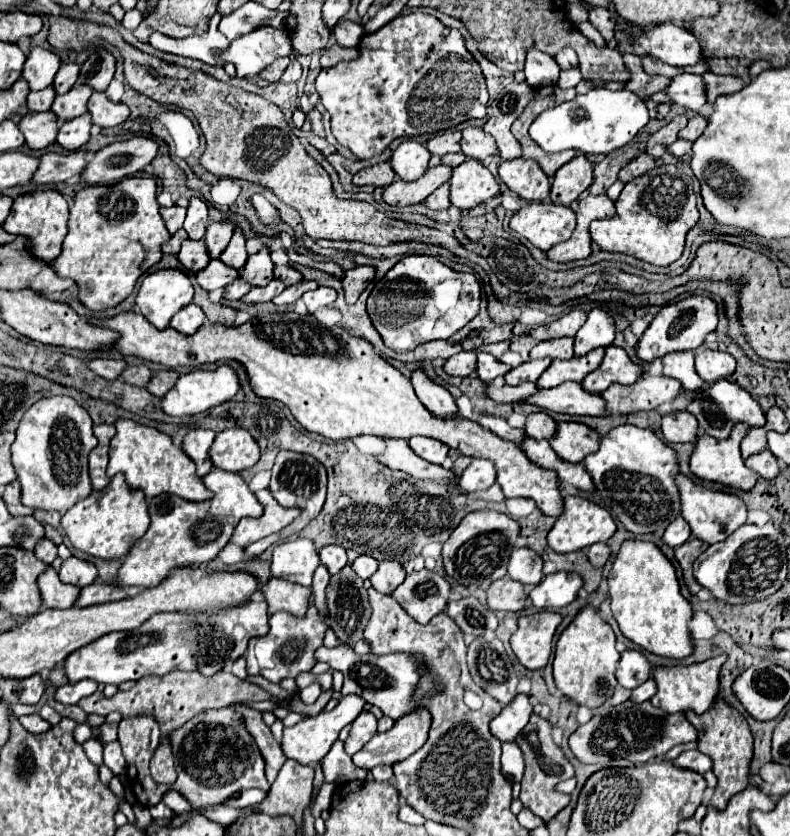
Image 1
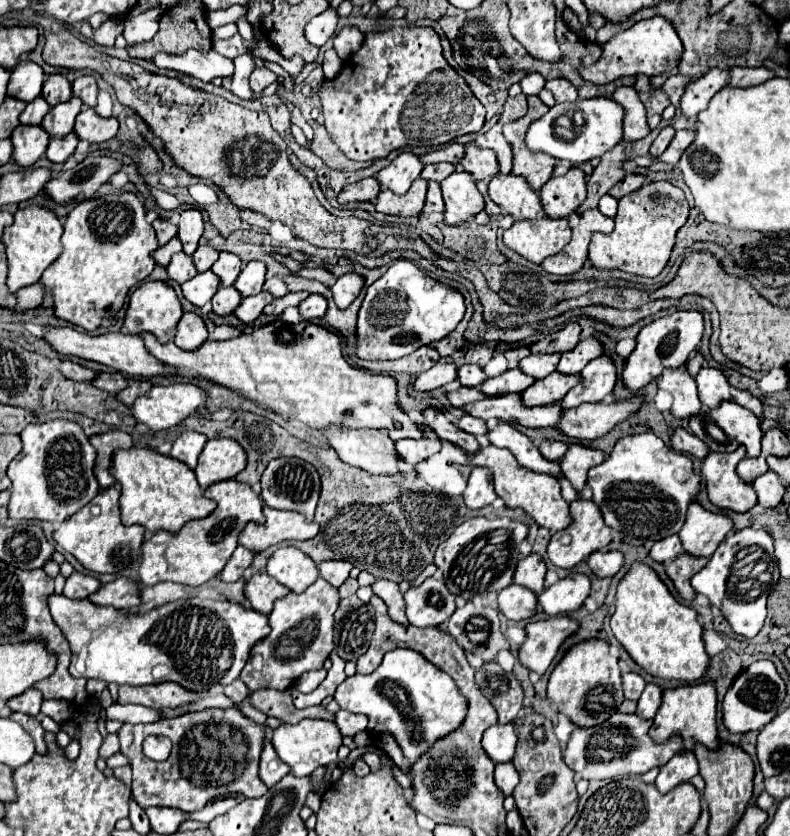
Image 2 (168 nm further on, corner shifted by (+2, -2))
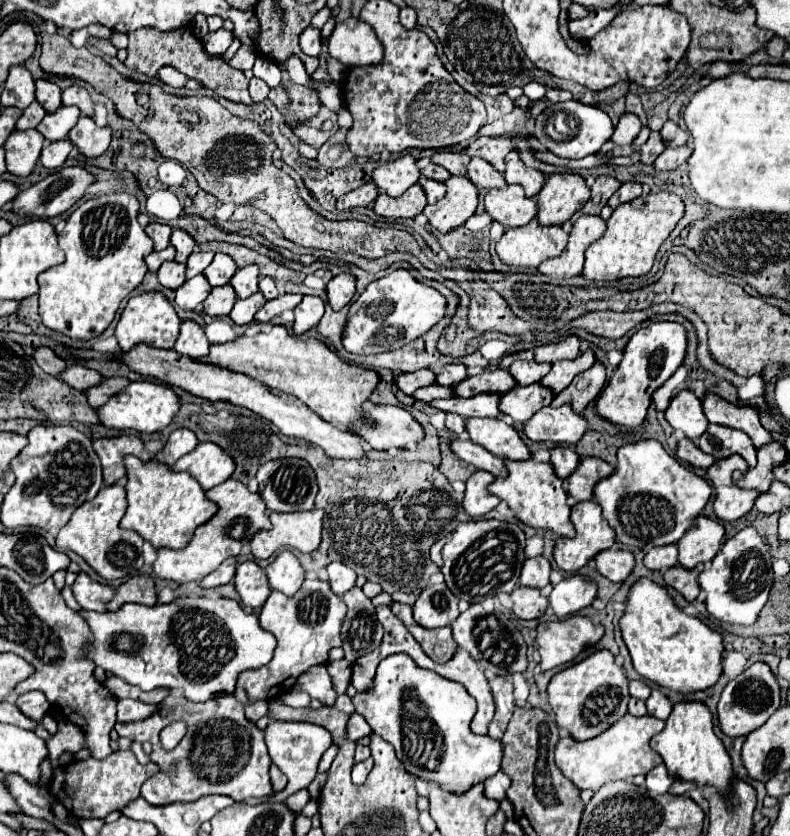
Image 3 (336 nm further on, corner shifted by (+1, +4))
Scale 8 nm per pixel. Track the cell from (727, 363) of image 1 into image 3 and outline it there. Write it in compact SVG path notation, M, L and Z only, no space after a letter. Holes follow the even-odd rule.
M708 392L704 396L702 404L704 404L704 414L710 422L744 430L752 438L756 448L772 442L770 432L760 424L758 406L738 406L738 404L732 404L728 400L720 398L714 392Z

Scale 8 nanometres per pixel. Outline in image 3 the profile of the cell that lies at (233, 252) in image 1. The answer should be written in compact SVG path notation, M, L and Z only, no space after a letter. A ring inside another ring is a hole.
M216 254L208 270L204 270L204 276L212 286L224 286L230 282L234 272L238 270L236 262L228 254Z

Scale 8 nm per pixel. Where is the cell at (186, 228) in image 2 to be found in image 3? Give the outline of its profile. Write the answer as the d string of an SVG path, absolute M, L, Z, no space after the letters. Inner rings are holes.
M174 228L172 238L170 238L170 244L176 248L176 260L178 260L178 262L186 262L186 258L192 254L194 238L192 238L186 230Z

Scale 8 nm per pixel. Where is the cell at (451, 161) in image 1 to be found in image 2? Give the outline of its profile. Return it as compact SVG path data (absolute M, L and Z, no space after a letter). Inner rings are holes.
M427 164L421 172L421 178L425 180L435 180L435 182L441 182L445 180L449 174L455 172L455 166L453 164Z

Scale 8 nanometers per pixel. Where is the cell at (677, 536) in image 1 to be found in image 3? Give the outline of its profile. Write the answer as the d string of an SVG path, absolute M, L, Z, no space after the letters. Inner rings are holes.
M668 544L668 546L658 546L652 548L646 558L644 564L650 570L662 570L662 568L672 568L678 564L678 546L676 544Z

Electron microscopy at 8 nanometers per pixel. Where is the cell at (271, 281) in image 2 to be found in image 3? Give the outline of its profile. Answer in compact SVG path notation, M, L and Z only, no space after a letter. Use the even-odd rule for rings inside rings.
M262 276L262 278L260 278L260 292L264 294L266 300L272 300L272 298L278 296L278 288L276 288L274 280L268 278L268 276Z

